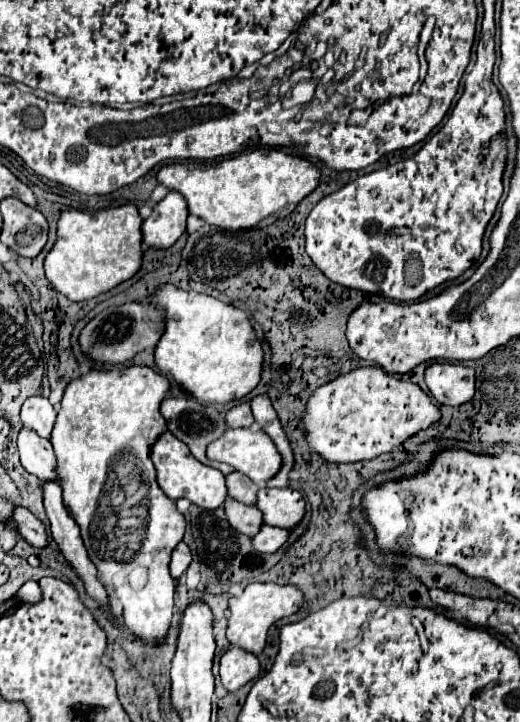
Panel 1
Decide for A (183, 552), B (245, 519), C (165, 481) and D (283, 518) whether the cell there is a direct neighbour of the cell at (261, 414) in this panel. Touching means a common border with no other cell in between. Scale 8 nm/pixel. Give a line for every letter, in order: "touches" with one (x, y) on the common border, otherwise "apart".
A: apart
B: apart
C: apart
D: touches (277, 487)

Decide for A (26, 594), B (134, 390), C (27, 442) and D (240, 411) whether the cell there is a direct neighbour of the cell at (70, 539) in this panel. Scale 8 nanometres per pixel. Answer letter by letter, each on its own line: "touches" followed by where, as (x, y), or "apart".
A: apart
B: touches (82, 540)
C: touches (51, 480)
D: apart

